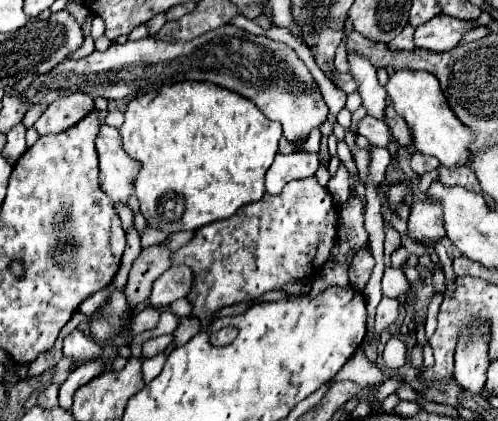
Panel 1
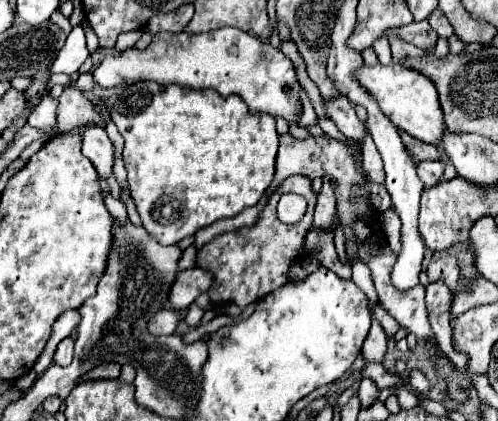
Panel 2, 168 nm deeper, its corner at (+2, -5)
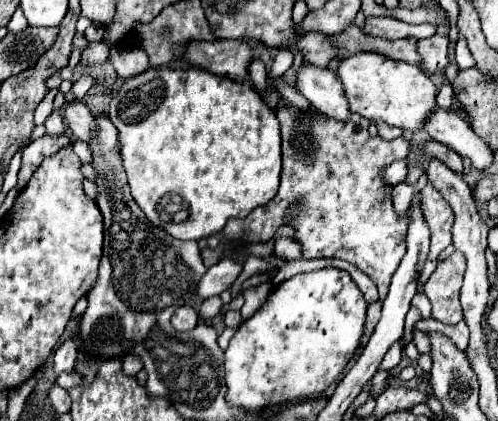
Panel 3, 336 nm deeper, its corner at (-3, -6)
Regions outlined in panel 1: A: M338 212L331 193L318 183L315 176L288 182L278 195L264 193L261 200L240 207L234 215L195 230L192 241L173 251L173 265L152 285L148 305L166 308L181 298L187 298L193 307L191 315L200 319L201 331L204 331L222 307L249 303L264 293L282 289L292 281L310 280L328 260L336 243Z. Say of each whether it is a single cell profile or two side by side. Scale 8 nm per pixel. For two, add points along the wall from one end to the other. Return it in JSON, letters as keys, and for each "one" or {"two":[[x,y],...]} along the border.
{"A":{"two":[[173,264],[183,263],[192,271],[194,276],[187,297]]}}

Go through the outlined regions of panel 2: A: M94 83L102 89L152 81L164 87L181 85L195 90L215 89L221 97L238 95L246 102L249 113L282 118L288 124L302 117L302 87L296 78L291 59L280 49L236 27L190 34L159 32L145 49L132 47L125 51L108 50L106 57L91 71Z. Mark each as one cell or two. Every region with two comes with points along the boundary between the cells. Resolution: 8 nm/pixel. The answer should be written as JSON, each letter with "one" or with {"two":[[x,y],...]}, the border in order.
{"A":"one"}

